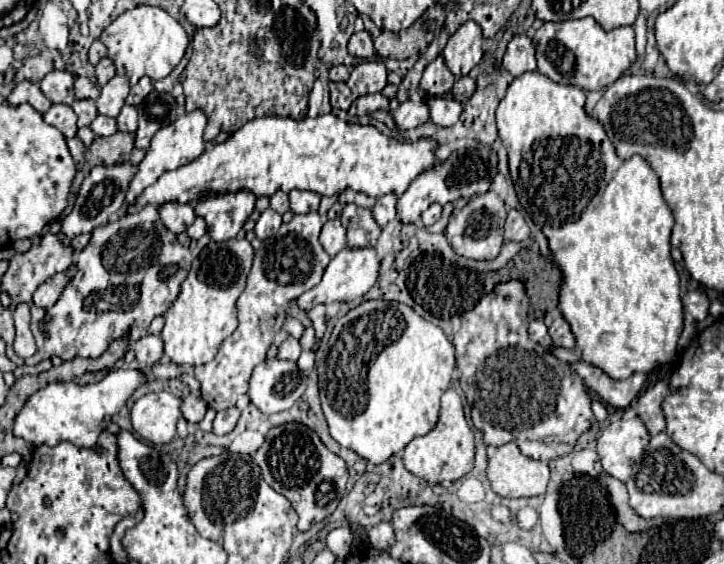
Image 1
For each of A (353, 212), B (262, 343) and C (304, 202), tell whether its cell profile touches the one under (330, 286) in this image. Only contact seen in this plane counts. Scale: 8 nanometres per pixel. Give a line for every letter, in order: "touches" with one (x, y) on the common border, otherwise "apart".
A: touches (360, 248)
B: touches (319, 282)
C: apart

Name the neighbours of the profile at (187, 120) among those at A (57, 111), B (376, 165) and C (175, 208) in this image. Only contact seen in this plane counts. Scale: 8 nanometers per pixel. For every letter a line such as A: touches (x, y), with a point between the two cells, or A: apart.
A: apart
B: touches (182, 166)
C: apart

